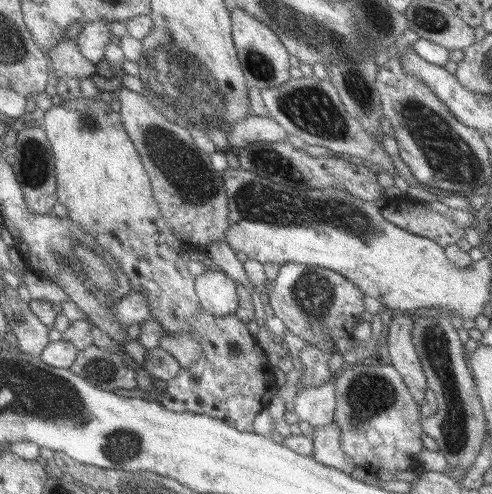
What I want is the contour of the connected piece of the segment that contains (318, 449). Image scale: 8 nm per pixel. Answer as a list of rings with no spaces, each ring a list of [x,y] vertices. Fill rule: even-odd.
[[[332,420],[325,426],[311,428],[309,437],[312,440],[310,458],[313,458],[315,462],[323,463],[323,466],[329,466],[347,475],[354,470],[351,458],[347,458],[341,450],[340,428],[335,421]]]

